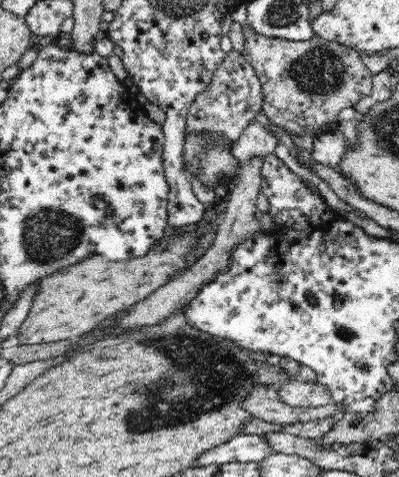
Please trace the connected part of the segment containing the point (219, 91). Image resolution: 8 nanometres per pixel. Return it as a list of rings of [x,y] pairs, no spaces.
[[[232,48],[230,52],[224,53],[222,61],[213,71],[211,82],[202,93],[196,95],[194,103],[190,104],[186,131],[216,134],[232,147],[244,128],[255,119],[257,112],[262,110],[262,105],[262,84],[254,68],[248,63],[243,52]]]

